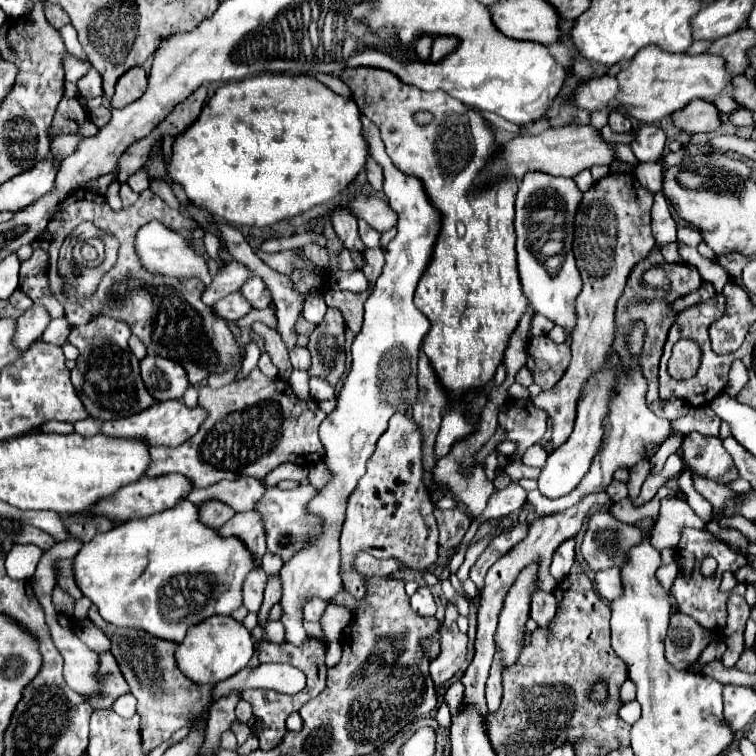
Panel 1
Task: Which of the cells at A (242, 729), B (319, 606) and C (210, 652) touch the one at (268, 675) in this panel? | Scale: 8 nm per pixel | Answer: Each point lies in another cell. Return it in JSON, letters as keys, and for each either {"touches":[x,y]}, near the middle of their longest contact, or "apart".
{"A":"apart","B":"apart","C":{"touches":[232,676]}}

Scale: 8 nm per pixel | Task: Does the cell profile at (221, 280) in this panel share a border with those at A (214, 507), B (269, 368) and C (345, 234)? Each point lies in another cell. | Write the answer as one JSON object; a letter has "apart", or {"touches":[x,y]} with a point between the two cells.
{"A":"apart","B":"apart","C":"apart"}

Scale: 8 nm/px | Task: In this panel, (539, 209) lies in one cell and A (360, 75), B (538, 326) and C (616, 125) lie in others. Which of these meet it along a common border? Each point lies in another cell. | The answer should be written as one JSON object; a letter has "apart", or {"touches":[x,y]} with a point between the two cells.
{"A":{"touches":[517,272]},"B":{"touches":[546,317]},"C":"apart"}

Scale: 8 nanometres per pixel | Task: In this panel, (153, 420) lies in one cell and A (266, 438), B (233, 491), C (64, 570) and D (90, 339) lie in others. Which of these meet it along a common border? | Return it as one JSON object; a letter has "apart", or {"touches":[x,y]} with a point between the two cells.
{"A":{"touches":[193,435]},"B":"apart","C":"apart","D":{"touches":[132,414]}}

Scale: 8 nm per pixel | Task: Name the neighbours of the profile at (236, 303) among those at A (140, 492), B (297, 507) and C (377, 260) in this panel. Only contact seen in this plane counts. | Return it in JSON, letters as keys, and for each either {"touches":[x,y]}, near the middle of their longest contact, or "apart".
{"A":"apart","B":"apart","C":"apart"}

